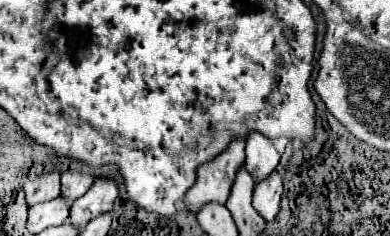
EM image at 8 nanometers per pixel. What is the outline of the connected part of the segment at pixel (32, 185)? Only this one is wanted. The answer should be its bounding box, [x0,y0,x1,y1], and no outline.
[24,171,60,205]

